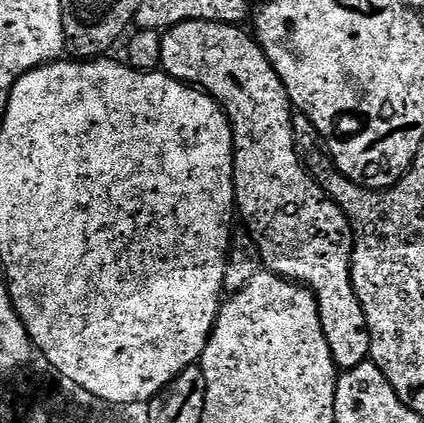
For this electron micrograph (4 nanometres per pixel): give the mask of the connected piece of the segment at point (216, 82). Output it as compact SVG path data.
M183 22L171 27L163 31L161 37L160 66L163 73L177 82L191 84L220 103L226 122L228 118L232 125L232 188L237 213L249 223L250 242L263 262L261 265L267 271L315 293L318 316L331 359L339 369L352 369L358 363L367 361L371 353L371 334L352 286L351 227L339 206L321 196L317 179L310 178L296 159L292 151L292 134L288 131L289 107L280 106L286 102L285 95L274 81L264 53L240 29L239 25L226 22Z

